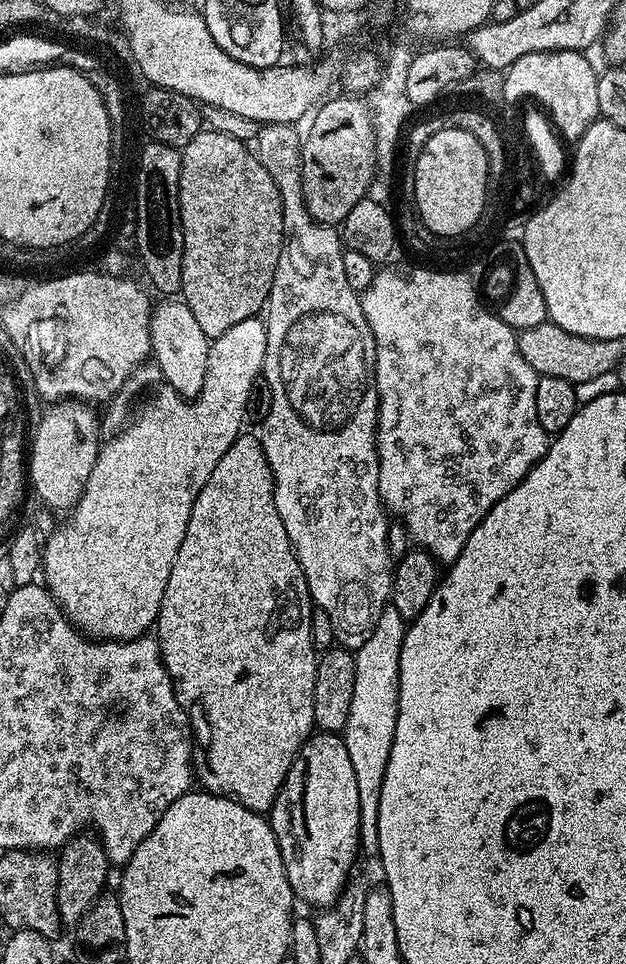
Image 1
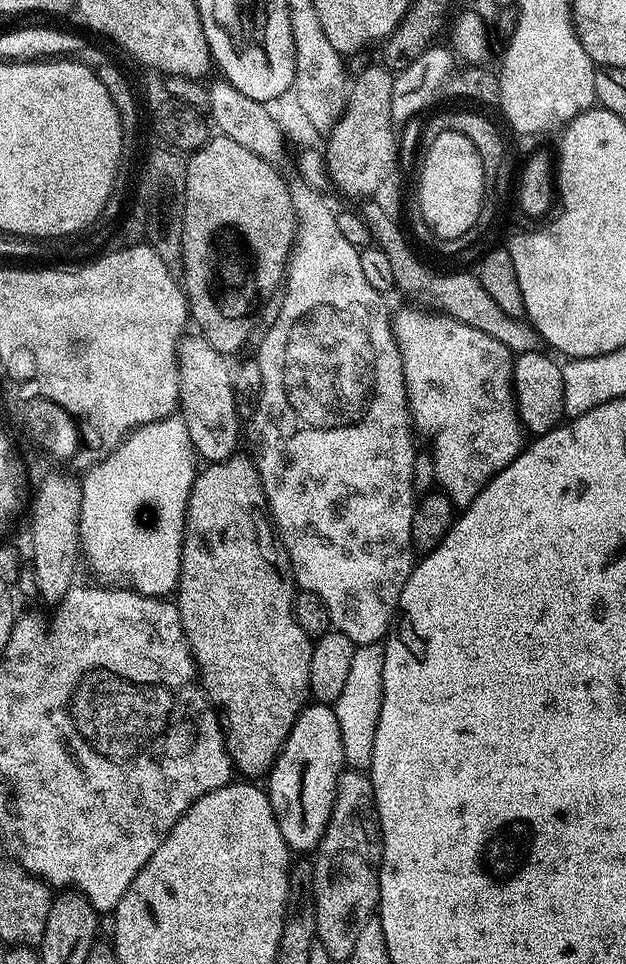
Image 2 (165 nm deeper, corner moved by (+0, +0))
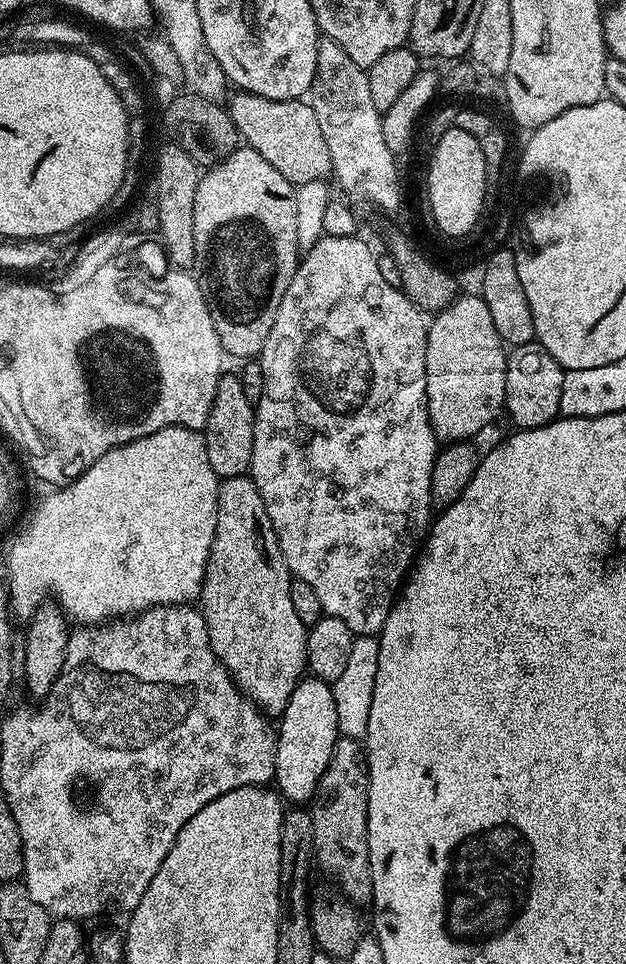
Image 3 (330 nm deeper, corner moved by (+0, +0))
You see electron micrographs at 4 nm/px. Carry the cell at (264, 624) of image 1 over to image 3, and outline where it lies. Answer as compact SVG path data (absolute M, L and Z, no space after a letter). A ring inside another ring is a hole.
M251 475L221 479L214 542L210 546L210 558L206 564L198 604L204 613L206 630L210 634L210 646L222 666L226 666L226 670L232 675L233 682L265 716L279 718L284 715L290 694L294 694L308 667L308 628L298 618L294 605L290 602L293 577L284 565L280 547L270 535L271 530L262 494L258 494L258 486L252 481Z

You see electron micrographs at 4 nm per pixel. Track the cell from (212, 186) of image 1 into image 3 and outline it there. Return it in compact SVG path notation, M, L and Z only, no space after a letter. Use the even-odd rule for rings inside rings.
M247 146L237 147L236 151L228 155L228 159L211 168L204 174L198 185L198 194L194 194L194 279L200 285L200 295L204 297L210 318L214 322L214 330L218 330L220 345L229 357L237 356L240 362L249 358L259 357L262 346L266 346L266 338L270 334L270 326L274 326L274 314L278 314L278 306L282 306L282 298L290 286L290 282L296 273L298 255L301 253L297 237L297 203L295 202L296 189L262 154L258 154L253 148Z

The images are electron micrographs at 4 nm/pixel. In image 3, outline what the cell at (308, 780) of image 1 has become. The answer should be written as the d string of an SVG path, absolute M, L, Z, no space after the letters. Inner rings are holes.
M302 678L294 694L290 694L290 702L286 706L284 715L279 717L276 732L274 784L277 784L275 787L285 801L292 800L288 802L296 806L311 801L316 794L320 776L326 770L334 754L336 741L340 737L338 713L334 711L334 694L331 684L327 684L325 680Z

